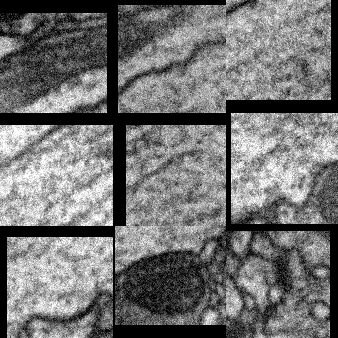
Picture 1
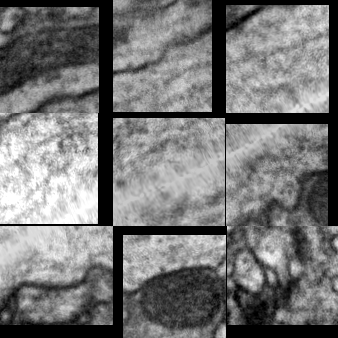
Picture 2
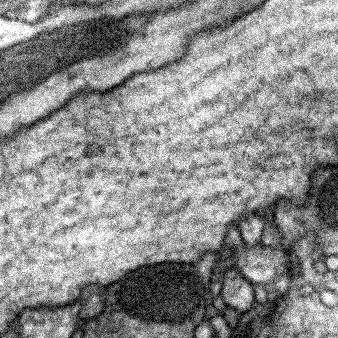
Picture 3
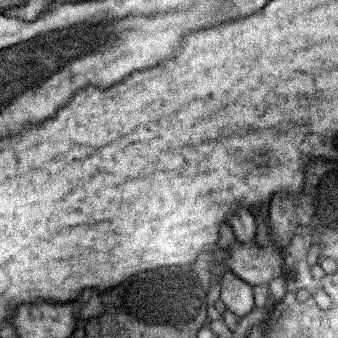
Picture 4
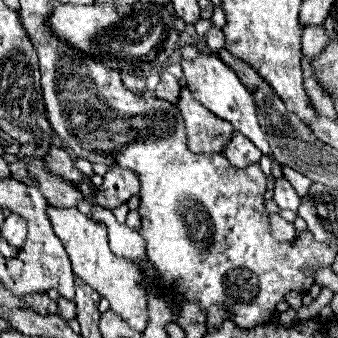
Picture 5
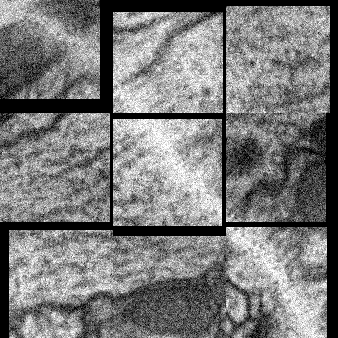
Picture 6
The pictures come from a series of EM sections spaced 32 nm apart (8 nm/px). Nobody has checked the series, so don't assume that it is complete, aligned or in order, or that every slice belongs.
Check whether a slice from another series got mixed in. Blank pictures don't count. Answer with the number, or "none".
5

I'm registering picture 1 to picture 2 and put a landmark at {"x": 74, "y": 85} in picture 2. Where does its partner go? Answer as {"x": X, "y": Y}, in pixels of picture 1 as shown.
{"x": 92, "y": 92}

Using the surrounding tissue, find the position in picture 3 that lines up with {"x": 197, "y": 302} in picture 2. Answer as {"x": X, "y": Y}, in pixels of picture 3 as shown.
{"x": 177, "y": 299}

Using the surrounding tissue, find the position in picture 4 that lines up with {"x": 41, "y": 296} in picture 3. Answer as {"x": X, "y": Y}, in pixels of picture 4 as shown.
{"x": 41, "y": 293}

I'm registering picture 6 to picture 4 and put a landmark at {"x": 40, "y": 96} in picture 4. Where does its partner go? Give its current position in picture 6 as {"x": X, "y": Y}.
{"x": 34, "y": 93}

